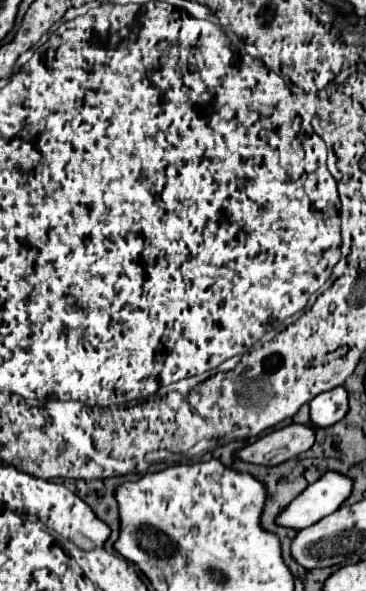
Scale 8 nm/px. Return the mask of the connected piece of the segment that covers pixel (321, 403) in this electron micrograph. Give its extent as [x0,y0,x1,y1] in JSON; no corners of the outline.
[311,386,347,428]

